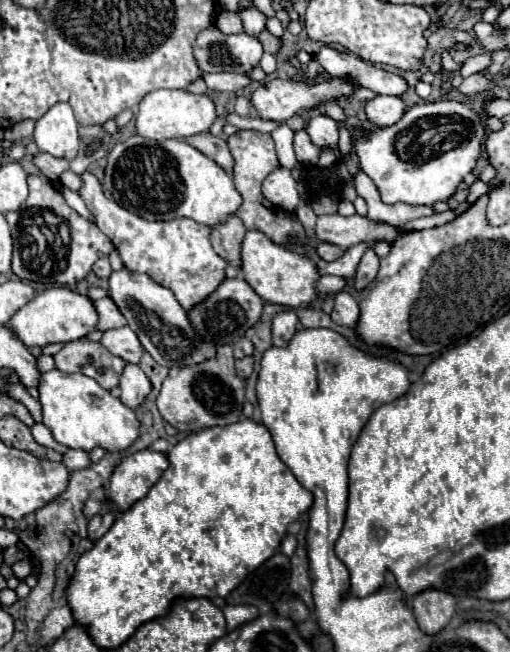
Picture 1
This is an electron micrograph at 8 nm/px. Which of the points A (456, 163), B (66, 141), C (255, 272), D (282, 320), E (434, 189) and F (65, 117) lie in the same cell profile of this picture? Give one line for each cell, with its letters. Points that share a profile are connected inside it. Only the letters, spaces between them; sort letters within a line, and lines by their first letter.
A E
B F
C
D

